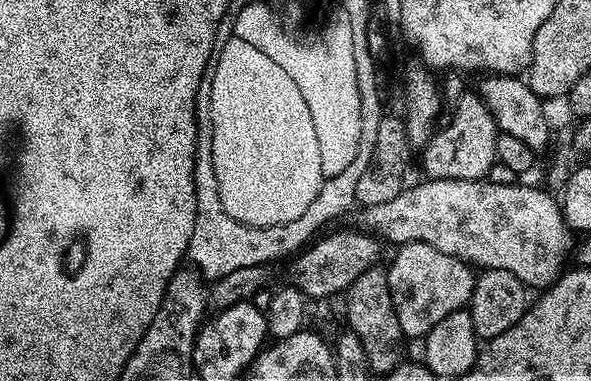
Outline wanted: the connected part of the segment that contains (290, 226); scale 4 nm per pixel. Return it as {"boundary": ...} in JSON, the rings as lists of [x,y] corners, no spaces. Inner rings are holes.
{"boundary":[[[207,78],[201,79],[201,85],[197,91],[197,170],[195,179],[197,182],[197,217],[195,218],[195,230],[191,234],[188,259],[193,259],[192,267],[206,281],[221,280],[227,274],[235,274],[235,270],[243,270],[243,266],[272,265],[272,260],[280,256],[292,257],[302,246],[308,245],[326,227],[321,220],[317,220],[317,212],[321,212],[321,200],[314,199],[306,209],[300,213],[295,222],[288,221],[286,226],[275,226],[269,232],[259,230],[247,230],[239,224],[233,224],[231,220],[221,214],[221,206],[217,200],[217,186],[213,182],[213,172],[209,166],[210,151],[212,151],[210,136],[211,125],[207,118]]]}

